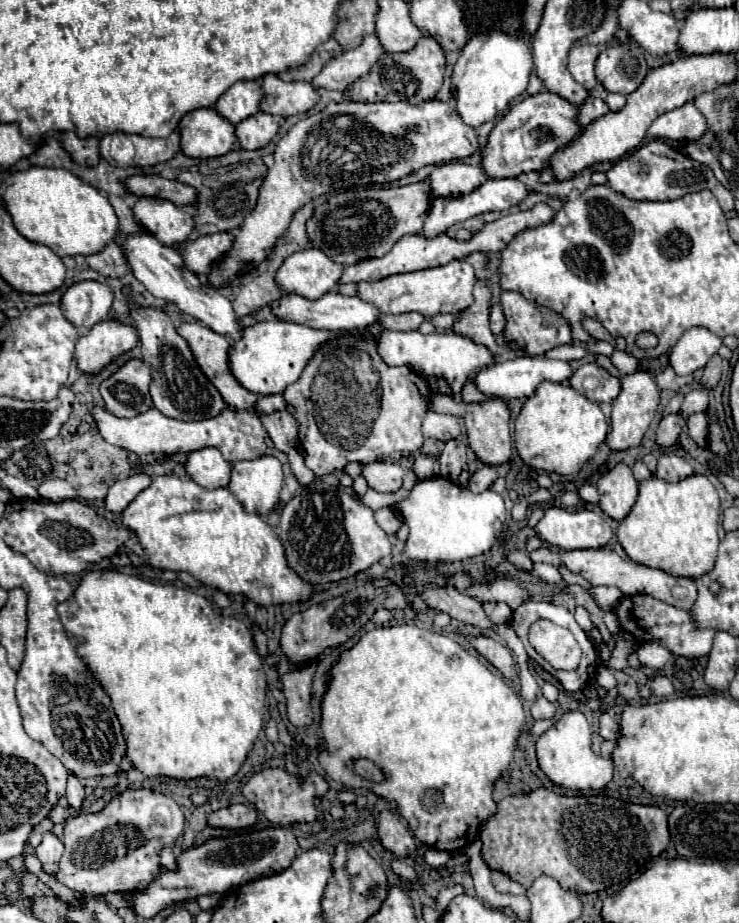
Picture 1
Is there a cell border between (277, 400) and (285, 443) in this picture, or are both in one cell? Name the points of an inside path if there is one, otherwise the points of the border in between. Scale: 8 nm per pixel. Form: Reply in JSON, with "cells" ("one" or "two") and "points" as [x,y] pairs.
{"cells":"two","points":[[258,413],[265,414],[272,413],[274,410],[288,409]]}

